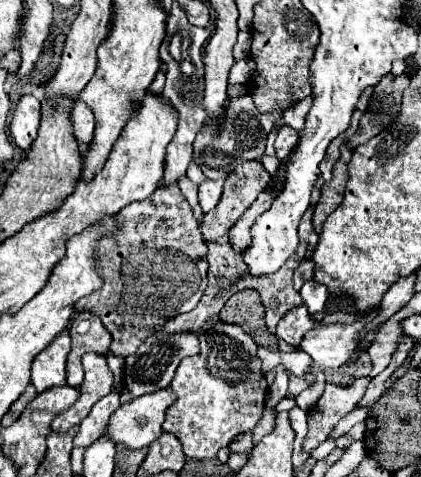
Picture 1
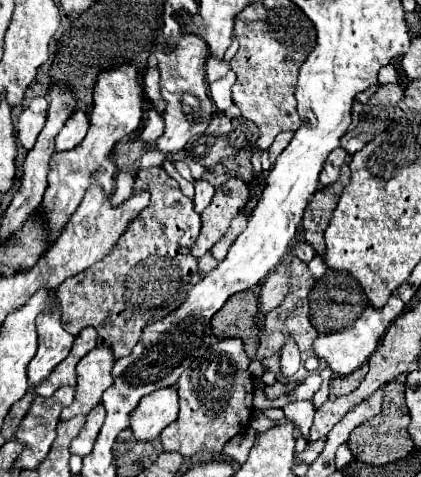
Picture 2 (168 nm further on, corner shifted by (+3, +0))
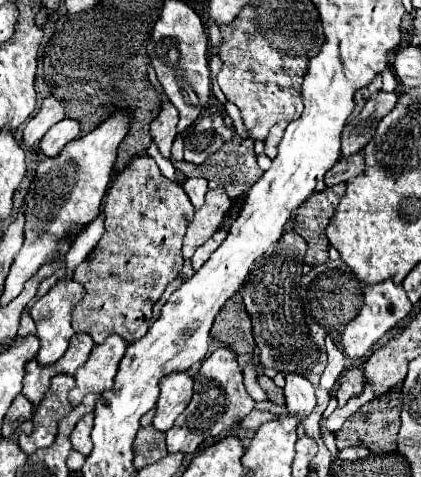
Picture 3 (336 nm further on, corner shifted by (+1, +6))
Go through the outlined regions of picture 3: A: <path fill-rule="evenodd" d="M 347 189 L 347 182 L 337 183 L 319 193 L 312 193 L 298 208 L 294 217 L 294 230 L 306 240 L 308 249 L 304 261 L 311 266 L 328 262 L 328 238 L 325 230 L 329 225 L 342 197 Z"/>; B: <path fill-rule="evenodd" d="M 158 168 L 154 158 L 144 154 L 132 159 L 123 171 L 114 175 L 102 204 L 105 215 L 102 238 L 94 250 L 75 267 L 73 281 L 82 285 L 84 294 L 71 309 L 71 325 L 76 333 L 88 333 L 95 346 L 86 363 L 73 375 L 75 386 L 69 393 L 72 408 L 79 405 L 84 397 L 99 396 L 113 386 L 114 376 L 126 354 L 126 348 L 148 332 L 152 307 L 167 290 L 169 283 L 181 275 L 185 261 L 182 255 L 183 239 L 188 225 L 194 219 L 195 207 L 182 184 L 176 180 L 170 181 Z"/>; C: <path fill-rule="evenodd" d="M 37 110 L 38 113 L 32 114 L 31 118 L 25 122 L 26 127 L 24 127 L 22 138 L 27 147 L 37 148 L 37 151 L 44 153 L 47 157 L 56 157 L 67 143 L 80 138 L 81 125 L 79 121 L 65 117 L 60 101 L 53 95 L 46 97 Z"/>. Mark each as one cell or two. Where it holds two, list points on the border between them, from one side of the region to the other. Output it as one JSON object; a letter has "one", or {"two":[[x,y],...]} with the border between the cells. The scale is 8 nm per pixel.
{"A":"one","B":{"two":[[129,343],[118,334],[110,334],[100,343],[95,344]]},"C":{"two":[[65,118],[59,120],[41,138],[37,148]]}}

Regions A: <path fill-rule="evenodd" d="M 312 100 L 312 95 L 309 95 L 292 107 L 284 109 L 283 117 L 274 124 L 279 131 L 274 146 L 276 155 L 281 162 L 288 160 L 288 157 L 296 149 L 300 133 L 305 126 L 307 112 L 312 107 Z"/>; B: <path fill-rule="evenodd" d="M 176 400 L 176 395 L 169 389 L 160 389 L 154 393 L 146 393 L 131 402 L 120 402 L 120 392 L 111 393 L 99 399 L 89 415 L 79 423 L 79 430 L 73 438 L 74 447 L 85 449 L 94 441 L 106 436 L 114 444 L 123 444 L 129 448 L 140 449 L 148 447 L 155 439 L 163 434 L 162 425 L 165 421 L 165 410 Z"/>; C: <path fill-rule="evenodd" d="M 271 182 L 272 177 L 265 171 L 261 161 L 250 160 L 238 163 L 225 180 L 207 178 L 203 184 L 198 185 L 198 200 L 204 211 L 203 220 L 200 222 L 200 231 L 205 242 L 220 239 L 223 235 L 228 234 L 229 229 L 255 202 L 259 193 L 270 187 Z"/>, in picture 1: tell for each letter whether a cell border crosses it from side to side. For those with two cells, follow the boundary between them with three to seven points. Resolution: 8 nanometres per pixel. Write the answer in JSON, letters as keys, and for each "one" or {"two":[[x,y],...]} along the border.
{"A":{"two":[[277,128],[282,124],[288,123],[299,133]]},"B":{"two":[[122,404],[108,418],[104,435]]},"C":{"two":[[224,180],[220,199],[204,213]]}}

